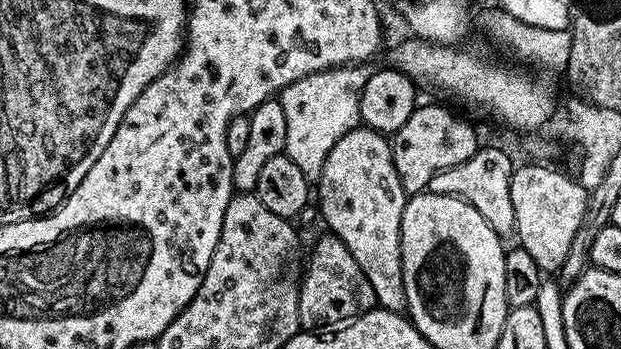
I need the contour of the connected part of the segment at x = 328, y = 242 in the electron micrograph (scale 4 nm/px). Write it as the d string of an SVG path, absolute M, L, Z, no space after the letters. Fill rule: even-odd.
M324 232L313 244L308 267L304 270L304 279L301 277L298 285L298 316L300 329L304 332L331 332L377 309L370 280L366 280L354 256L350 256L350 248L346 248L339 236L331 232Z

